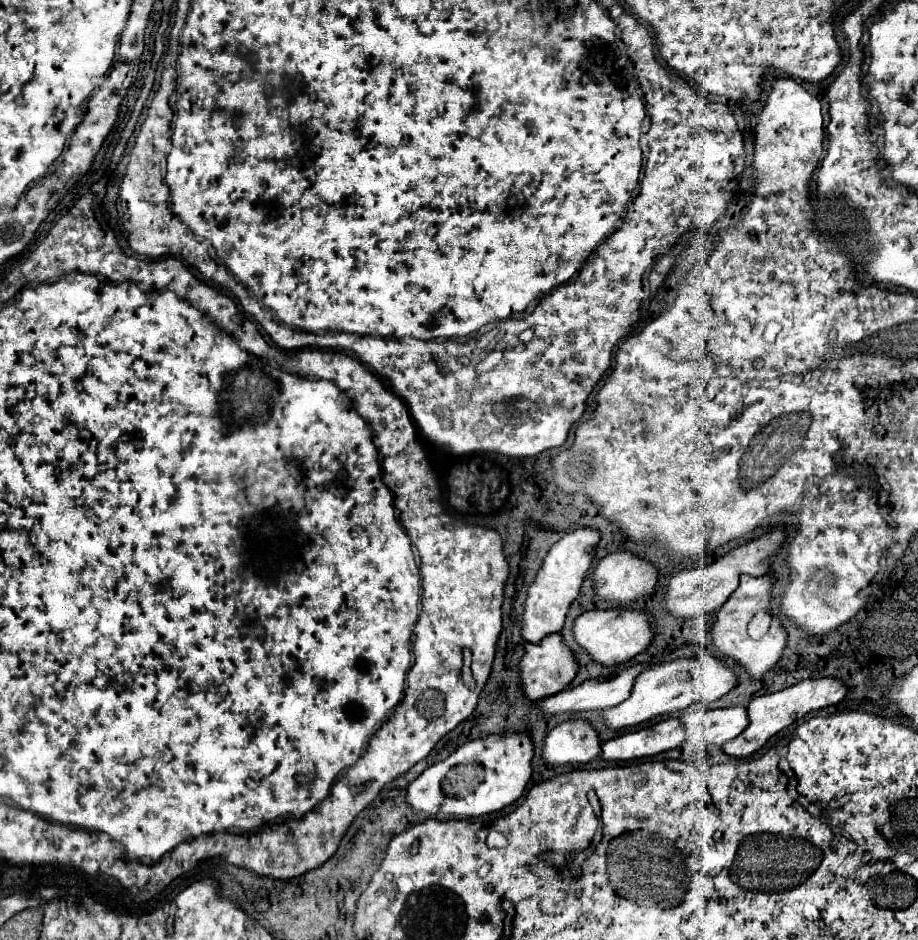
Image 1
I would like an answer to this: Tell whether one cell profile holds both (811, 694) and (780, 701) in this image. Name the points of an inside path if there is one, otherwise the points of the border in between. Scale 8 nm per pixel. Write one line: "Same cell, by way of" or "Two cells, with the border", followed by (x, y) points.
Same cell, by way of (796, 694)

